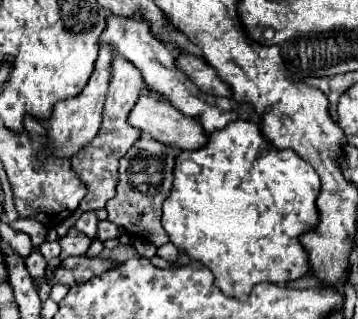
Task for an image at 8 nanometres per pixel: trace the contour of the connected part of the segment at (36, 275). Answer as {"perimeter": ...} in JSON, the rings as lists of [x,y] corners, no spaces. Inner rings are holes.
{"perimeter":[[[34,249],[34,251],[30,253],[30,257],[28,257],[24,263],[26,263],[26,269],[28,269],[28,273],[30,273],[32,279],[40,279],[40,277],[44,275],[46,261],[44,261],[44,257],[40,255],[38,249]]]}

